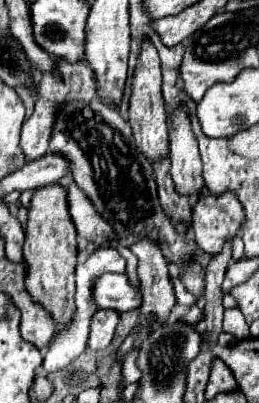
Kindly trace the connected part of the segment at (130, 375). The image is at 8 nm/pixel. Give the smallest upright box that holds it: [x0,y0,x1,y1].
[122,346,142,386]

